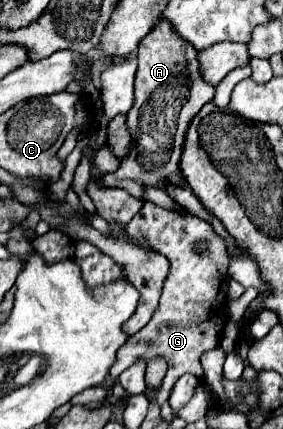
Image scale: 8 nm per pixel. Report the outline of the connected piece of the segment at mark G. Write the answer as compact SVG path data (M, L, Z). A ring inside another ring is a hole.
M146 202L144 208L126 224L128 232L132 236L144 236L152 244L154 252L160 252L170 260L170 274L168 282L164 282L160 306L152 320L128 340L126 348L120 348L118 360L112 366L110 376L114 380L120 378L120 374L136 364L136 360L150 362L154 358L164 358L168 362L168 372L158 388L146 386L146 396L162 406L170 396L170 392L182 374L190 372L196 378L204 378L204 370L200 364L200 356L208 350L214 350L220 346L222 328L228 320L226 316L226 302L228 302L228 258L224 254L224 242L222 238L210 228L208 222L188 214L180 216L176 212L164 210L152 202ZM204 238L208 240L208 256L196 256L192 252L194 240Z

